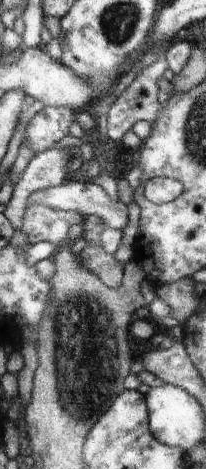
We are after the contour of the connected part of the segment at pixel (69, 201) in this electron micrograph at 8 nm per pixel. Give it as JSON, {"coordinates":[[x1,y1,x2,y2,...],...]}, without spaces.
{"coordinates":[[87,180,64,182,57,187,50,187,41,191,33,192,28,199,28,205,43,204,50,208,61,211,78,211,84,217,96,215,102,217,111,229,121,230,128,222,128,206,120,199,112,199,100,185,89,183]]}

